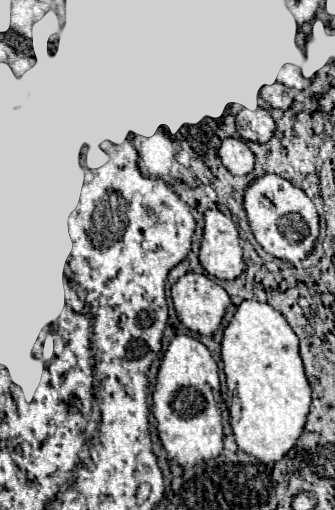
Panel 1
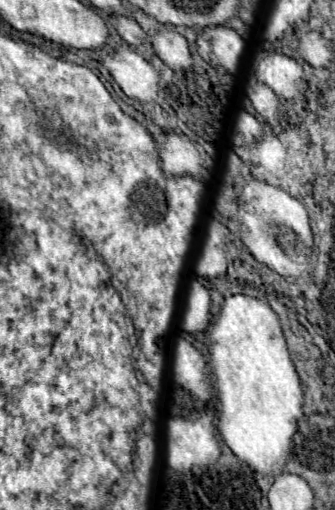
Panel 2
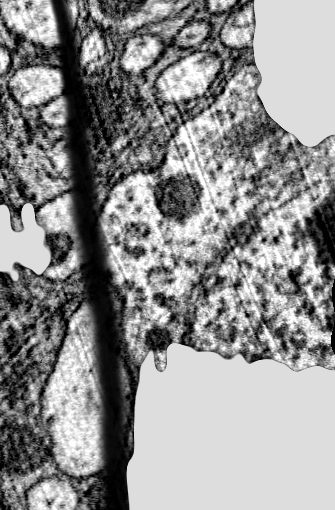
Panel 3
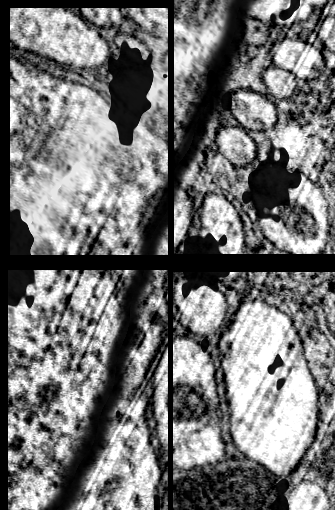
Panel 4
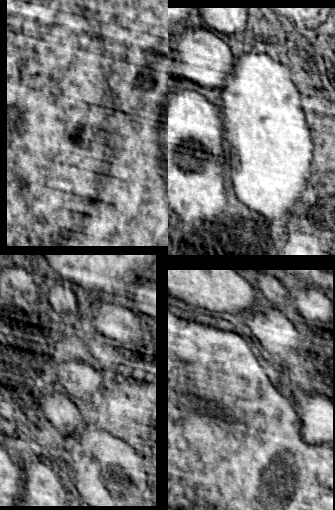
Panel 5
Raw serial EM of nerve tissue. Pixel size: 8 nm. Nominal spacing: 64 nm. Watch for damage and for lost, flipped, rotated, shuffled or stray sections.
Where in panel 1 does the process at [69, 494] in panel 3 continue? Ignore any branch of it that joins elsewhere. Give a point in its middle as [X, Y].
[303, 503]

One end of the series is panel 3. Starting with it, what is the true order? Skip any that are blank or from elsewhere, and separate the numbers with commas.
3, 2, 4, 5, 1

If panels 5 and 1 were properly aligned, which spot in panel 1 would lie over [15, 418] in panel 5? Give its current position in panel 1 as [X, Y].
[194, 167]

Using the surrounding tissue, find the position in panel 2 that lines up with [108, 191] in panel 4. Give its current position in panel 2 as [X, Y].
[92, 189]

